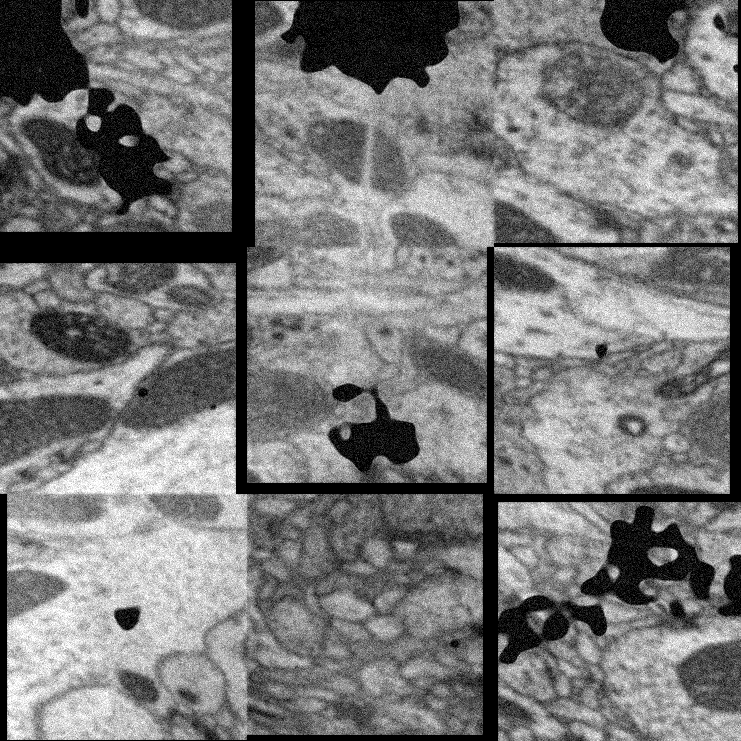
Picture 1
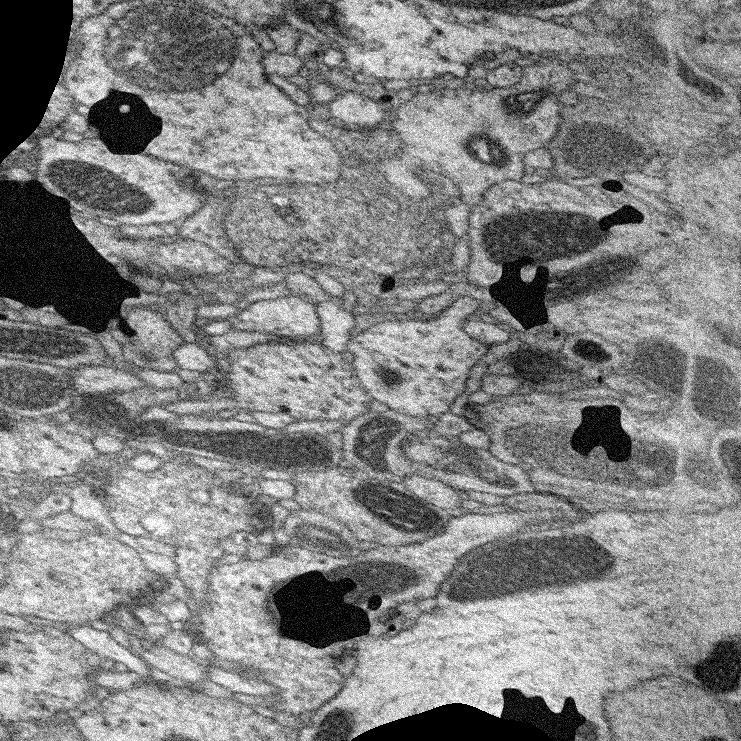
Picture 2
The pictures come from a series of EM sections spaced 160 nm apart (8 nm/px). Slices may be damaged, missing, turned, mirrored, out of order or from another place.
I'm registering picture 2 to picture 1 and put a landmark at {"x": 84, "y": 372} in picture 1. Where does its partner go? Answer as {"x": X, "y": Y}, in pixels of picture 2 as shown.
{"x": 401, "y": 539}

